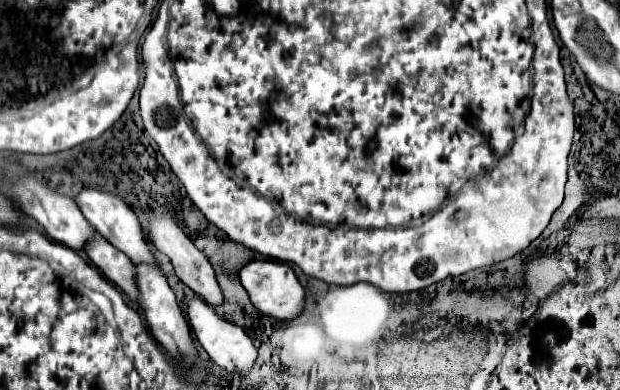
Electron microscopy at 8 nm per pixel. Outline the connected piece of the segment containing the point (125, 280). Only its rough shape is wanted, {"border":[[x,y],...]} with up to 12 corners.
{"border":[[98,232],[90,262],[134,300],[134,264]]}

